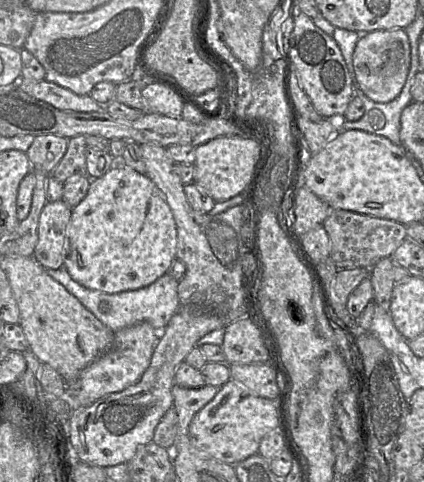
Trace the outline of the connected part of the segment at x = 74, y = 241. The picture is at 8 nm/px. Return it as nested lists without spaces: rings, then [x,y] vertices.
[[[114,165],[106,174],[91,180],[87,195],[74,208],[66,230],[66,254],[64,268],[73,280],[86,288],[99,290],[105,293],[114,294],[124,291],[138,290],[154,283],[164,275],[176,259],[177,229],[172,211],[159,188],[147,175],[142,175],[125,165]]]

